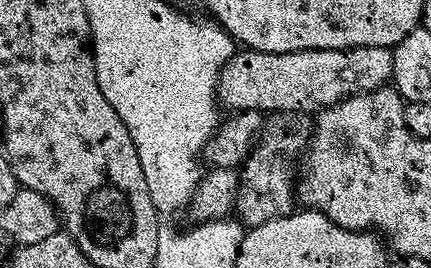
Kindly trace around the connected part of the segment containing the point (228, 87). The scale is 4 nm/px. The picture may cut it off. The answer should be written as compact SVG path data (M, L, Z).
M387 46L299 50L285 54L244 48L233 53L220 70L218 102L228 112L276 110L272 112L283 112L285 115L312 114L355 94L368 94L371 90L389 85L391 76L392 52Z

